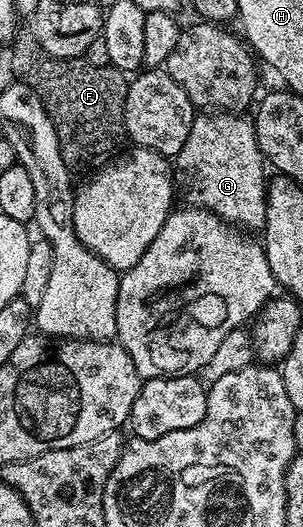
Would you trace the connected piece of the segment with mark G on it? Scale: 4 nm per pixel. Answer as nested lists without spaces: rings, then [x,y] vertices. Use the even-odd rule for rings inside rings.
[[[216,109],[193,118],[190,137],[174,157],[174,187],[187,206],[213,211],[229,225],[260,233],[266,221],[264,167],[255,122],[247,114]]]

